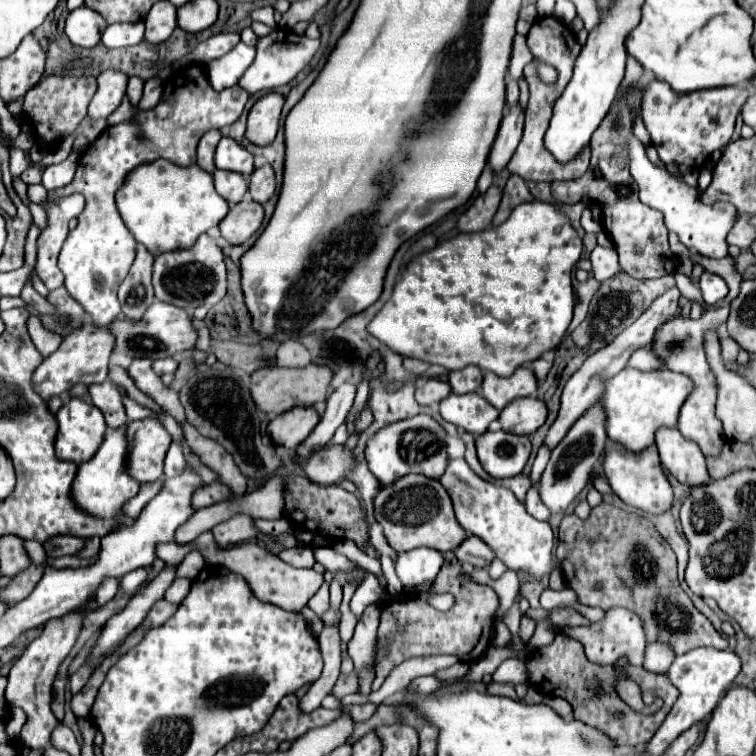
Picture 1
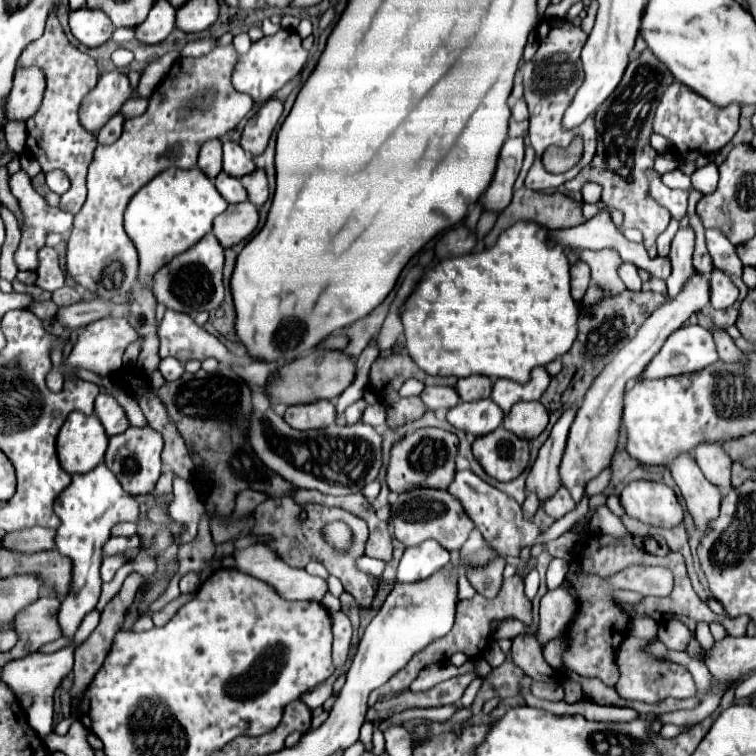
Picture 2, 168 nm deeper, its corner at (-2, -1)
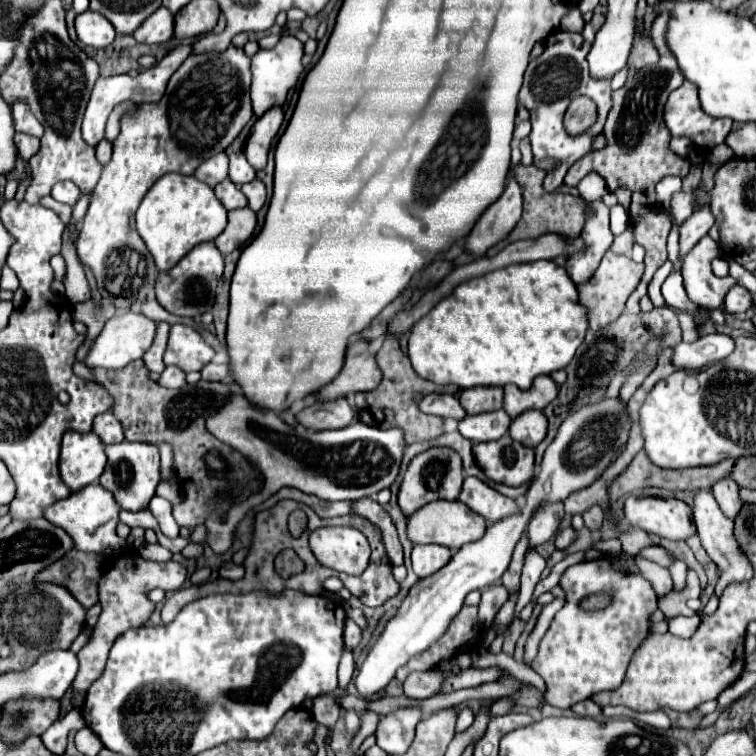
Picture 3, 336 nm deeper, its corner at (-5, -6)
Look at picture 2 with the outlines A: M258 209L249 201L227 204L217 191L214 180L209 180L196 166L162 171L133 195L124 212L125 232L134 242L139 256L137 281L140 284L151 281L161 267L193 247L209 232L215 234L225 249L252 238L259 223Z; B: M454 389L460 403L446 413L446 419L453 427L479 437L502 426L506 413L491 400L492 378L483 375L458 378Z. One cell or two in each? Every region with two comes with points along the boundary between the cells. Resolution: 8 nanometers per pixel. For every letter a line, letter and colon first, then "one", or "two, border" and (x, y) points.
A: two, border (228, 204), (212, 222), (212, 231)
B: two, border (490, 398), (475, 400), (460, 402)

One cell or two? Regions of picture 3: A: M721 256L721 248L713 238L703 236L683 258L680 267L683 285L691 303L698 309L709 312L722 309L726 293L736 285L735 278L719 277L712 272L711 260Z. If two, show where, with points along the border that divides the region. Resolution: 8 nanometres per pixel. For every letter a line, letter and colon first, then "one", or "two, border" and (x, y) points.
A: one

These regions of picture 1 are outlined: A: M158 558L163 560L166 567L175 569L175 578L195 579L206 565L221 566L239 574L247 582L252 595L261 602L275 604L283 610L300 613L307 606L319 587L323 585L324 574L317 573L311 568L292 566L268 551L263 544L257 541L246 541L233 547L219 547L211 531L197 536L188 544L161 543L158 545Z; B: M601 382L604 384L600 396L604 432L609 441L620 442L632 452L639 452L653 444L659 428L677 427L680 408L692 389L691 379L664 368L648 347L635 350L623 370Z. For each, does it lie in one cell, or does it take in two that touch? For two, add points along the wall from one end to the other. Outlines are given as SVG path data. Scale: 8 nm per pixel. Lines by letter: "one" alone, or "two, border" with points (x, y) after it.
A: two, border (206, 564), (199, 553), (196, 550), (192, 550), (175, 569)
B: two, border (627, 366), (640, 370), (653, 370), (663, 367)

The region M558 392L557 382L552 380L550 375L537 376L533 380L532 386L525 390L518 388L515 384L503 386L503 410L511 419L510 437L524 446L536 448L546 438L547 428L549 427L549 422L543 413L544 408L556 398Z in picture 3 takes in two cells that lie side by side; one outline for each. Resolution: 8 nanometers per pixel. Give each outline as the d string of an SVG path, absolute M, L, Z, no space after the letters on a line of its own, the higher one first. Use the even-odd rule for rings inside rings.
M540 375L533 380L531 387L522 390L515 384L503 386L503 410L510 419L516 418L526 410L544 411L547 404L556 398L559 392L557 382L550 375Z
M526 410L520 416L511 419L510 437L516 442L534 449L546 438L548 424L543 411Z

